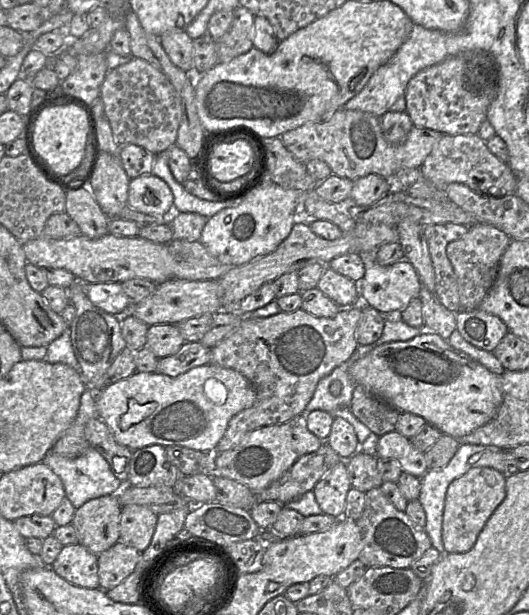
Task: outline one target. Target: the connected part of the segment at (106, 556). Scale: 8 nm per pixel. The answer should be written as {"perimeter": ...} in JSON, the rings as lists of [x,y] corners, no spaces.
{"perimeter":[[[118,541],[98,558],[99,587],[104,591],[123,582],[136,568],[140,552]]]}

